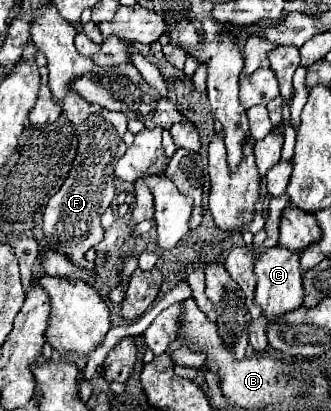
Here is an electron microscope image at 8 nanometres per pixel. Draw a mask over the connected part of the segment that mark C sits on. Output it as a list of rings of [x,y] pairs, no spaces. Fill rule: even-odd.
[[[274,246],[258,258],[254,272],[258,276],[254,302],[260,308],[264,308],[264,318],[268,322],[274,322],[276,318],[280,318],[280,316],[284,316],[284,314],[302,306],[304,290],[302,290],[302,274],[300,274],[300,264],[298,264],[298,254],[296,252],[290,252],[282,246]]]

